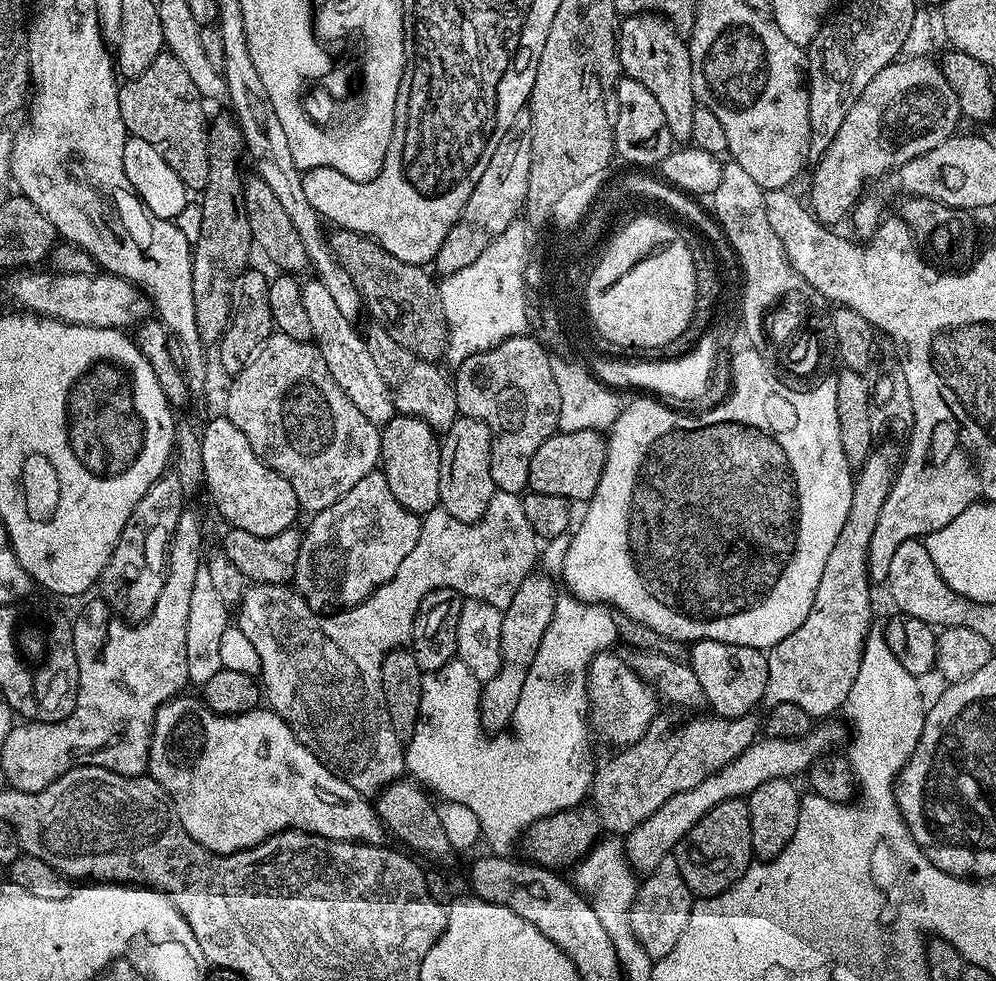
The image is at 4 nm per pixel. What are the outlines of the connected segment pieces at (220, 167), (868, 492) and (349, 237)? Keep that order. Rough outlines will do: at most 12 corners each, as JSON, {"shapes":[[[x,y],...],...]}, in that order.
{"shapes":[[[208,125],[210,174],[192,245],[194,318],[219,345],[254,252],[240,127]],[[877,443],[764,700],[841,711],[872,624],[868,551],[902,461]],[[361,232],[332,252],[367,315],[418,358],[449,344],[440,284]]]}

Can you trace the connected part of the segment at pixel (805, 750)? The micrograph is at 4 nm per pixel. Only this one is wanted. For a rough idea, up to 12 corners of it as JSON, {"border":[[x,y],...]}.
{"border":[[832,732],[757,738],[694,790],[628,833],[637,874],[653,872],[714,806],[807,773]]}

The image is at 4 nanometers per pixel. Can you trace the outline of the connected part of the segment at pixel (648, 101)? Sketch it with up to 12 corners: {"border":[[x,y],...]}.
{"border":[[634,78],[614,89],[612,141],[628,164],[658,166],[674,141]]}

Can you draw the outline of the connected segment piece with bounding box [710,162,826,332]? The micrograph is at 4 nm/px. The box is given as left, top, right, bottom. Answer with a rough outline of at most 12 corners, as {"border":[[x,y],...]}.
{"border":[[723,165],[711,215],[743,273],[744,332],[768,310],[816,310],[766,218],[764,194],[742,166]]}

